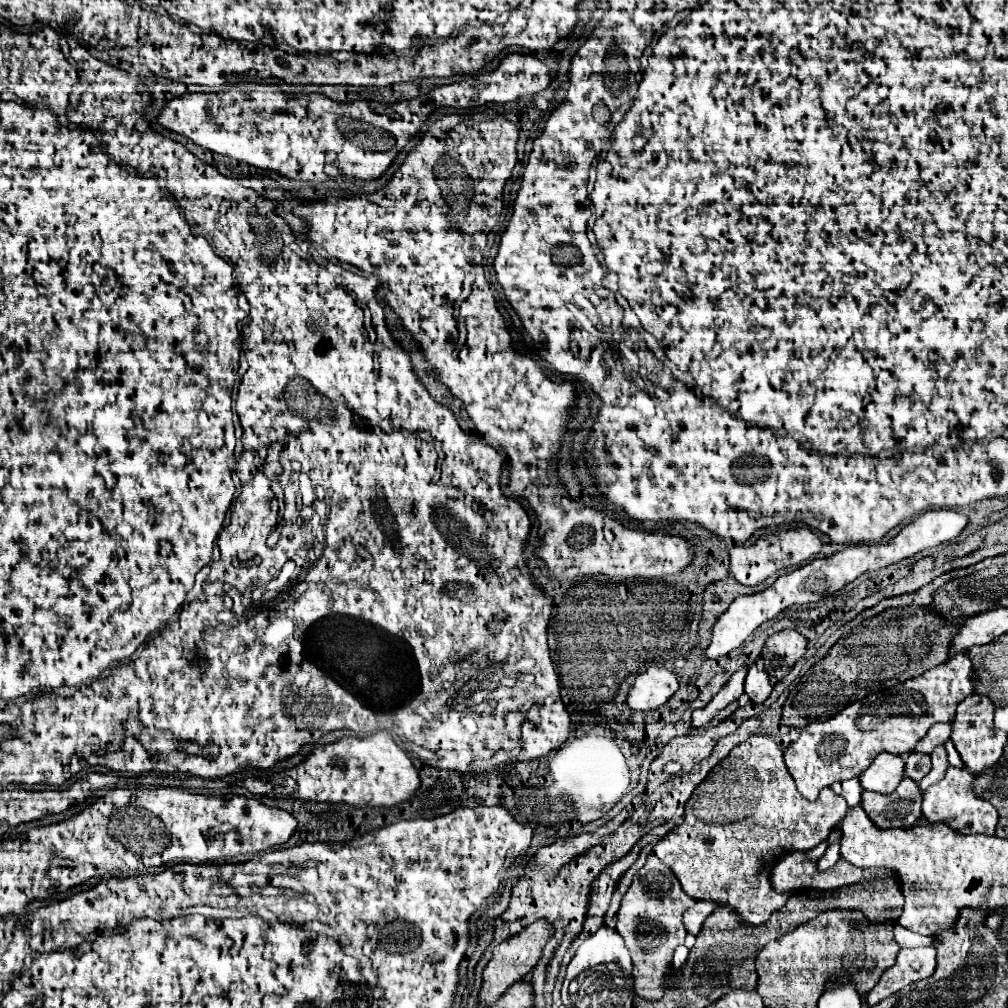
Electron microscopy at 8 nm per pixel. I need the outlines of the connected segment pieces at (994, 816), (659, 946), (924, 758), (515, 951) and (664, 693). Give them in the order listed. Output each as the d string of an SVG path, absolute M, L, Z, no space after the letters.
M948 768L946 776L930 786L922 794L922 814L926 816L928 822L944 822L950 828L954 828L960 834L986 834L994 836L996 824L998 824L998 812L988 804L990 800L978 798L972 790L972 774L966 768Z
M648 854L646 864L634 876L630 888L622 896L618 914L616 914L616 930L624 938L626 948L632 954L632 978L634 990L640 998L660 998L666 988L664 974L672 964L672 954L678 944L684 944L684 910L692 908L694 900L686 896L676 880L674 872L664 866L656 854Z
M912 752L906 760L906 776L914 782L920 782L930 772L930 756Z
M538 920L538 922L530 924L530 926L526 926L520 934L510 936L508 940L504 940L502 944L498 944L498 946L494 948L494 952L492 952L490 962L488 962L486 968L482 970L482 988L480 988L478 998L476 998L478 1004L486 1004L486 1006L494 1004L512 984L516 984L518 980L522 980L522 978L534 968L534 964L538 962L538 958L540 958L540 954L542 954L542 948L544 948L546 940L550 938L552 930L554 930L554 928L552 928L548 922Z
M650 666L638 674L628 690L626 704L632 710L652 710L662 706L678 690L678 678L672 670L662 666Z

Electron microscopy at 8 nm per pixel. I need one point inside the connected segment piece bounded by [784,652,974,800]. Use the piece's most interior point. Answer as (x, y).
(843, 747)

